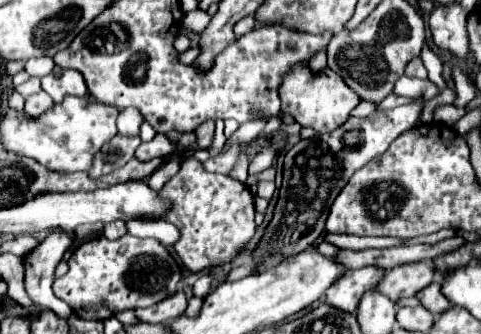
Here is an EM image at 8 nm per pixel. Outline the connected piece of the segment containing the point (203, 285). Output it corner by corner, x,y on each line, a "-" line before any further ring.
203,274
197,282
195,282
195,296
197,298
205,298
209,294
209,286
211,286
213,276
211,274

